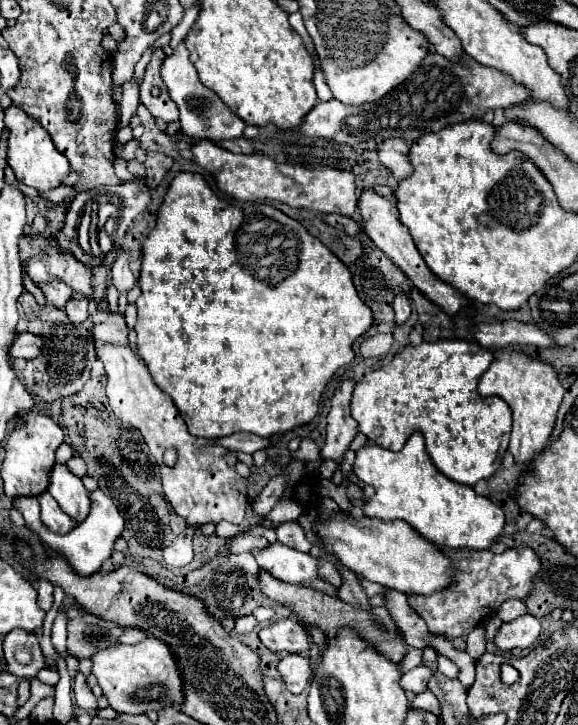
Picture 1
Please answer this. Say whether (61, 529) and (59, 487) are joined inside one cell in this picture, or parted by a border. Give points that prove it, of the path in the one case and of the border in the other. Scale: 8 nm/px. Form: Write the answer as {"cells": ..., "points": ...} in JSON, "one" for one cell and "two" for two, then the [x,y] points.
{"cells":"two","points":[[48,490],[48,493],[56,499],[62,511],[70,515],[77,524]]}

